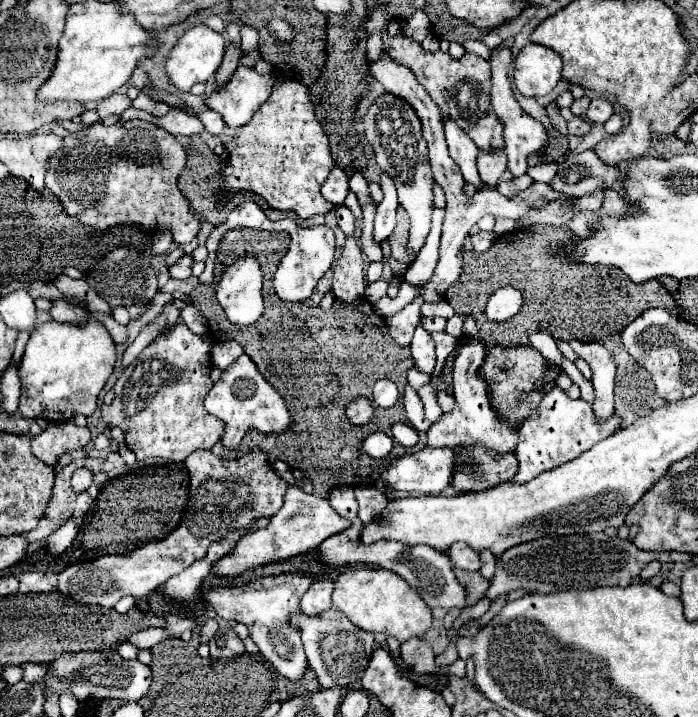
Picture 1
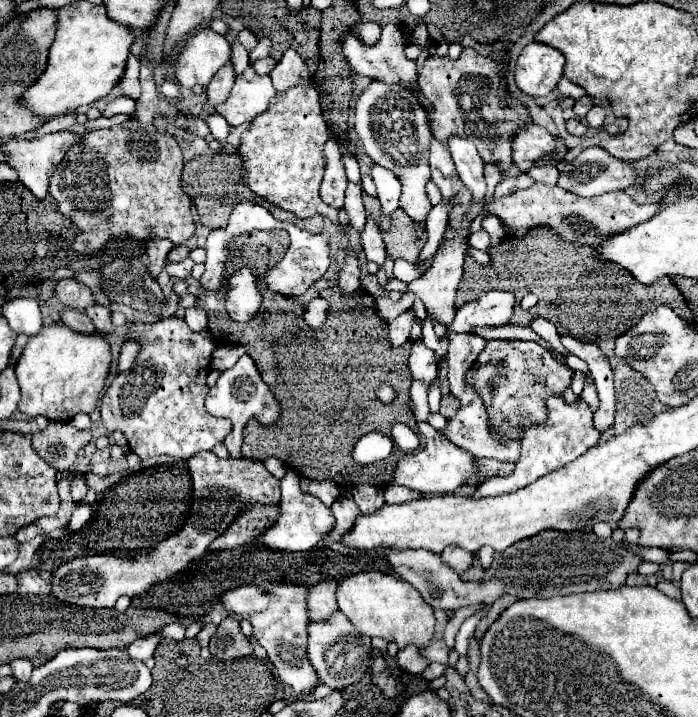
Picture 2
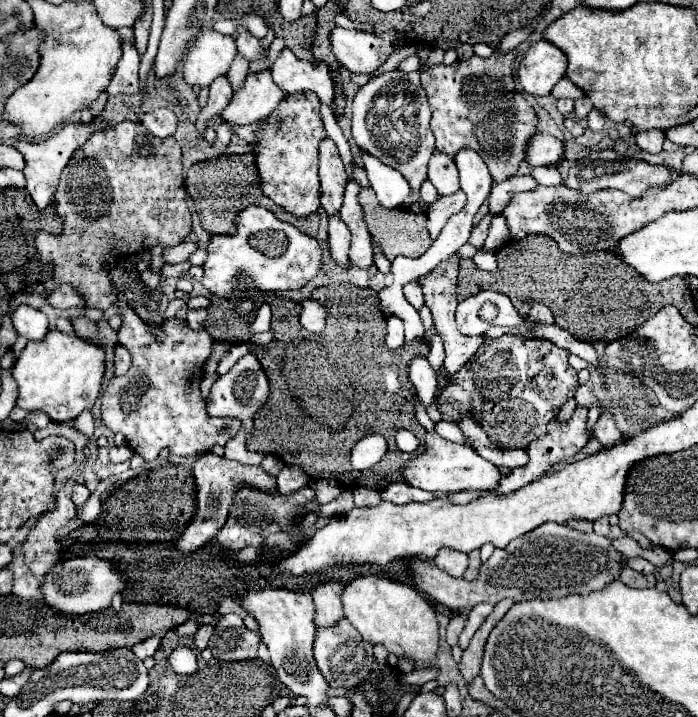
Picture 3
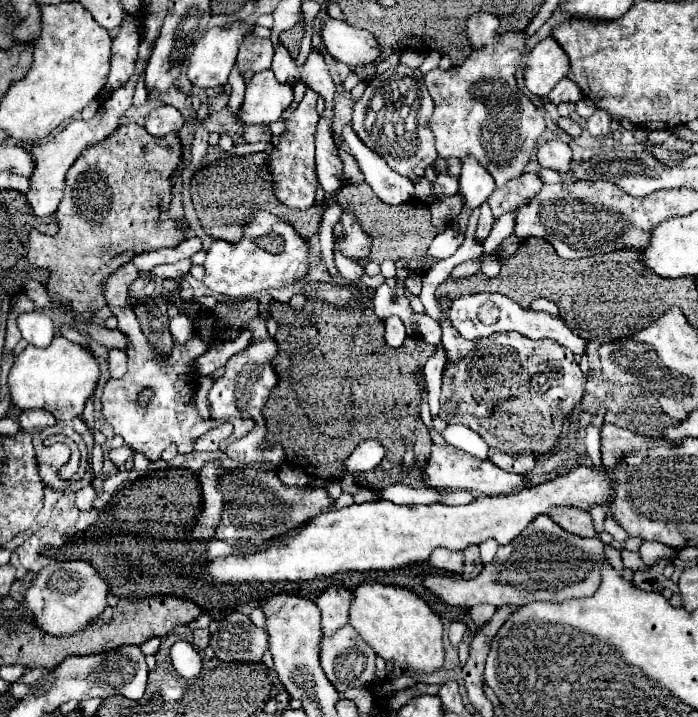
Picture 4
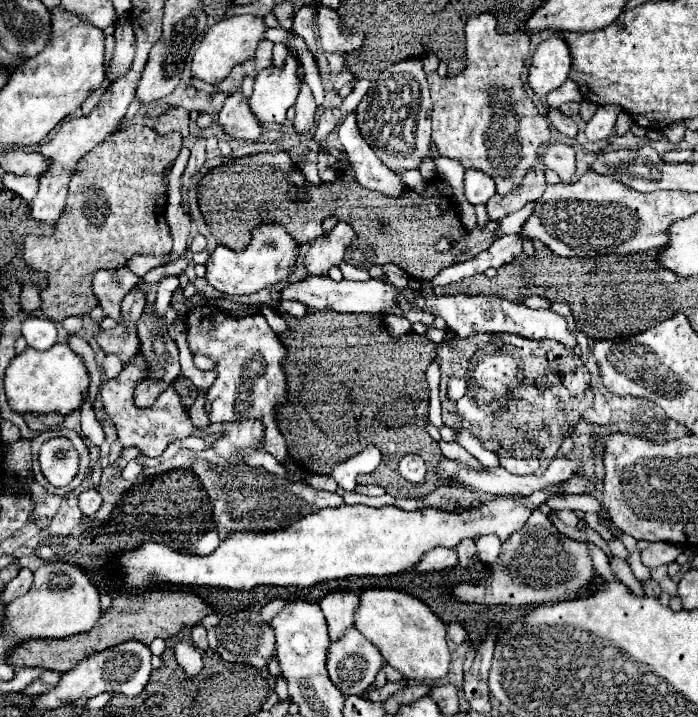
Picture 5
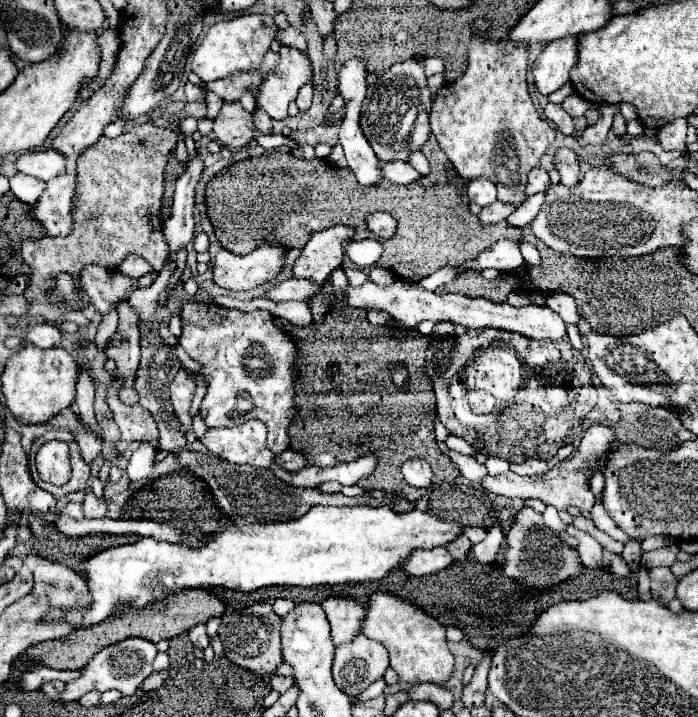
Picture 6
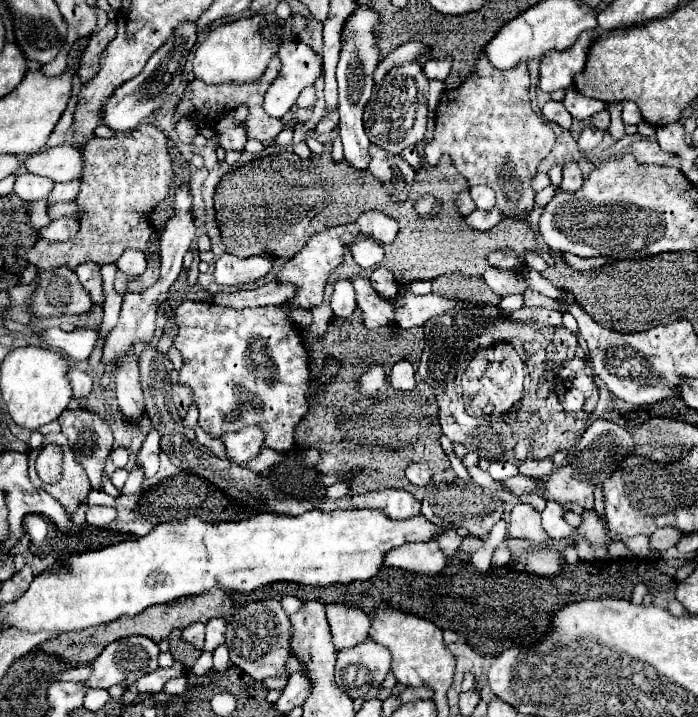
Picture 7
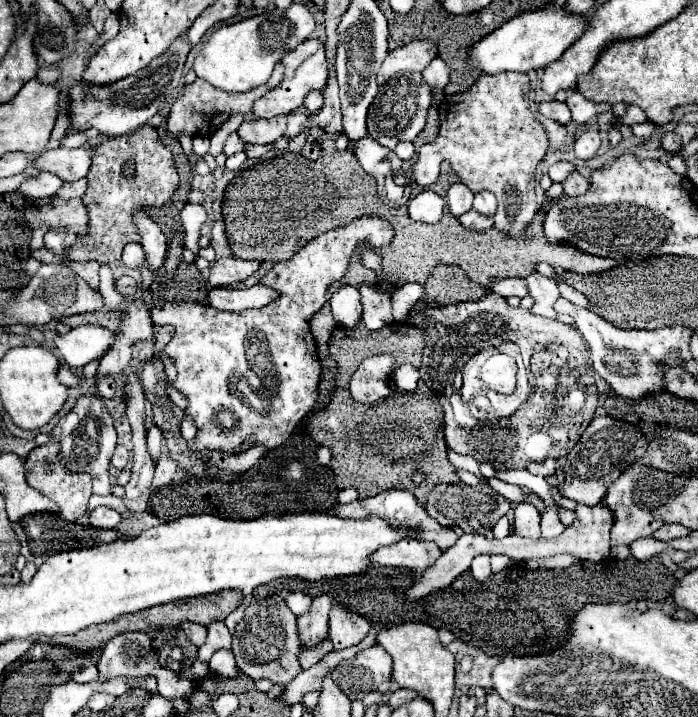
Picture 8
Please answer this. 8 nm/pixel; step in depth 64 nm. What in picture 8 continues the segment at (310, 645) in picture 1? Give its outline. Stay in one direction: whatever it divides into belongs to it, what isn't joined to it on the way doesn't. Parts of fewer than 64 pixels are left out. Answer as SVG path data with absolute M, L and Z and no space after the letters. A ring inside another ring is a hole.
M376 644L336 668L332 672L332 680L336 680L336 686L350 700L360 700L382 682L392 680L392 658L380 644Z

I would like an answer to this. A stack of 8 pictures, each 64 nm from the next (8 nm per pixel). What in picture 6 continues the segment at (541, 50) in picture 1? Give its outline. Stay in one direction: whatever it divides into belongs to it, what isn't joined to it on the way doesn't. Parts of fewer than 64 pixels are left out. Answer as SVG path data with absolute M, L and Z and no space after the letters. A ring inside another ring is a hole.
M566 36L548 44L534 62L534 82L538 92L550 94L570 82L570 70L578 60L578 36Z

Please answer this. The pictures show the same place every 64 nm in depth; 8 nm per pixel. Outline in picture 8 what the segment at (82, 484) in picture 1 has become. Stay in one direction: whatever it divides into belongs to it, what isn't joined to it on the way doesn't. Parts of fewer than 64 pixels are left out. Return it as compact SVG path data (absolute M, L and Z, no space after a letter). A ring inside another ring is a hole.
M98 506L94 512L90 512L90 524L94 528L108 528L108 530L114 530L118 524L122 522L120 514L112 508L106 508L106 506Z

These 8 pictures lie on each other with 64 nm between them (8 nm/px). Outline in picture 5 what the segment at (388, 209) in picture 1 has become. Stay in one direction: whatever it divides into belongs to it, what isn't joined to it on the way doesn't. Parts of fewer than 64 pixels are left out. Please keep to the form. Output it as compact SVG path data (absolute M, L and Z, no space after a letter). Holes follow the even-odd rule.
M354 112L340 122L338 134L344 152L350 160L350 166L356 172L356 180L368 190L376 190L386 196L400 196L400 192L406 186L396 178L396 174L386 164L382 164L382 160L374 154L368 142L360 136Z

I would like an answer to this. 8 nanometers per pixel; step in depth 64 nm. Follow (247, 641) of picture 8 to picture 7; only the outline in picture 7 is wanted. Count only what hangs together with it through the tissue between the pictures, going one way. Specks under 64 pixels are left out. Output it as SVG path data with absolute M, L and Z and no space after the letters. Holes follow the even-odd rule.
M280 598L250 602L244 610L240 610L234 616L234 620L226 628L226 646L230 650L232 662L254 680L288 678L286 664L292 656L290 640L292 640L292 624L280 604Z

